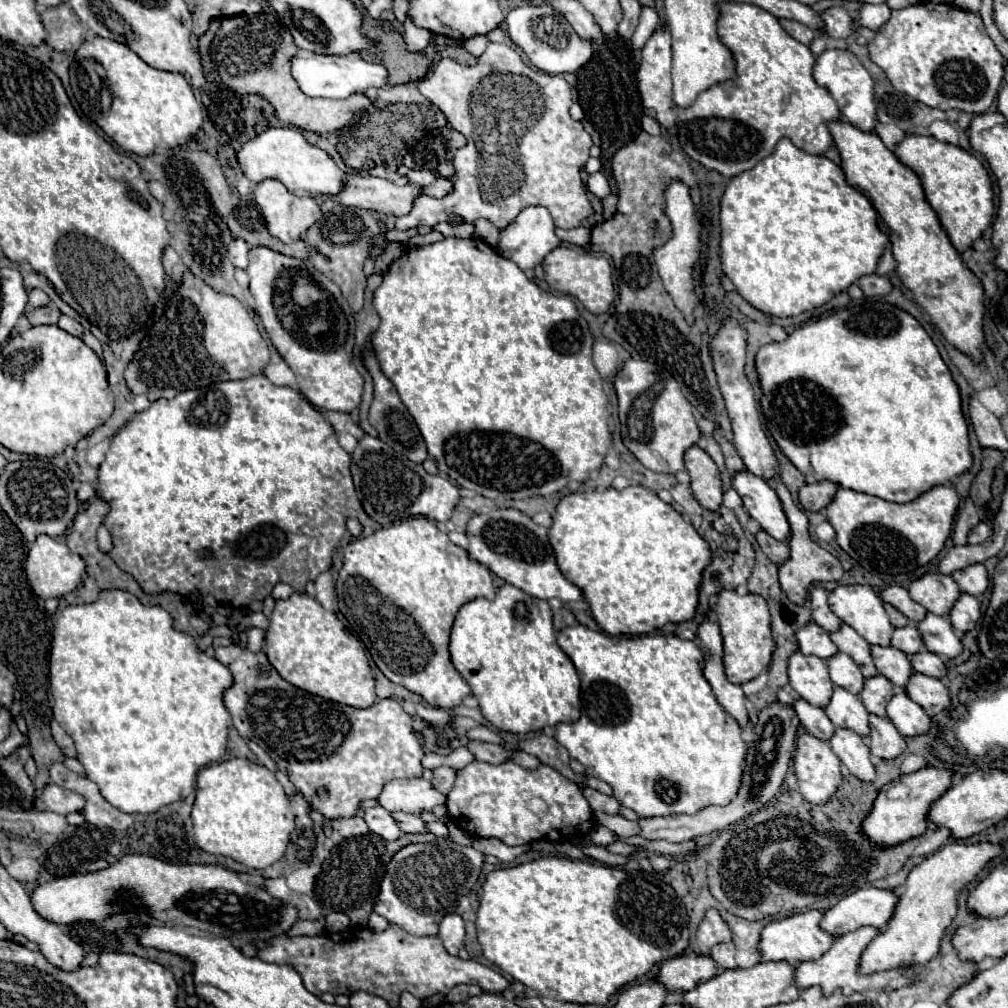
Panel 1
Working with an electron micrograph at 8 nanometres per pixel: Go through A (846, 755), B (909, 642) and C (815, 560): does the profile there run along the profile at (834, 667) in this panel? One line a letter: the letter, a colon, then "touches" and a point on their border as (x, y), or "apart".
A: apart
B: apart
C: apart

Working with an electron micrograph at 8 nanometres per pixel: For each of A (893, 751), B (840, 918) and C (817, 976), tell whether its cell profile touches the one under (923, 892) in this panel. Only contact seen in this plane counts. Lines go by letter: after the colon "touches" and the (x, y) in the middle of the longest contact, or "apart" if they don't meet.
A: apart
B: touches (892, 911)
C: touches (876, 972)

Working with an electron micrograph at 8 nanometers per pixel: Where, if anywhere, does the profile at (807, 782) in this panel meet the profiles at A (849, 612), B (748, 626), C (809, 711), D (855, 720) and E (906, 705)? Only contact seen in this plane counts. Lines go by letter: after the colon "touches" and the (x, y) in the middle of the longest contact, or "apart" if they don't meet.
A: apart
B: apart
C: touches (815, 736)
D: apart
E: apart

